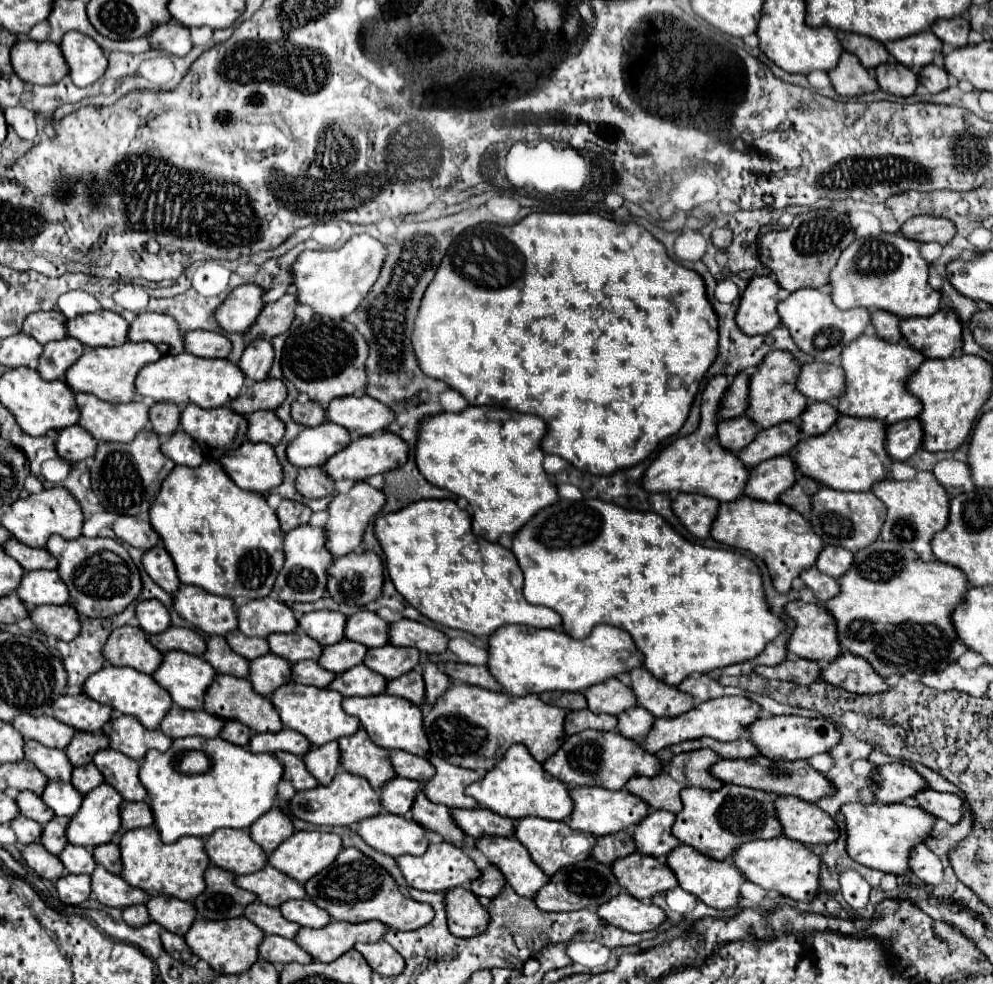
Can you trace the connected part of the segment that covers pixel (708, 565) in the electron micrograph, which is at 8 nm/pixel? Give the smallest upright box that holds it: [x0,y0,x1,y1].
[513,499,785,685]

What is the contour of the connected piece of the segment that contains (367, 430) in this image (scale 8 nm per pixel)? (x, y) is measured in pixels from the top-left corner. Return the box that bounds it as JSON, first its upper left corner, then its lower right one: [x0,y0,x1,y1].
[327,393,395,437]

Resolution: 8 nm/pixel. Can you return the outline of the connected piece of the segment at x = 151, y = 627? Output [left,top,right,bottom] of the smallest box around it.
[135,599,171,633]

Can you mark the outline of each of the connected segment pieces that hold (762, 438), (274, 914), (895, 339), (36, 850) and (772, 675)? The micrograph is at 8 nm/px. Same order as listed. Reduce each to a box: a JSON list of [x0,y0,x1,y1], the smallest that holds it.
[[739,423,801,467],[245,903,301,939],[871,311,905,343],[23,843,65,879],[755,657,821,685]]

